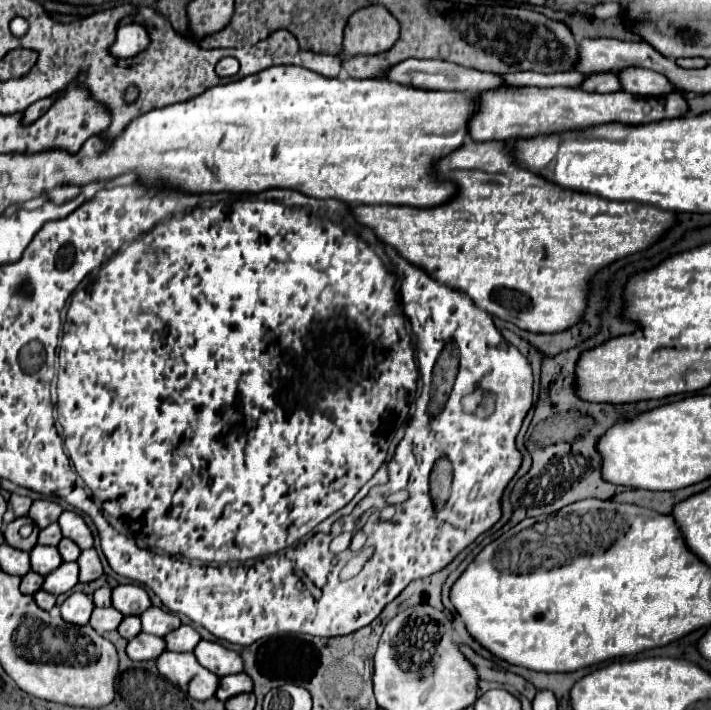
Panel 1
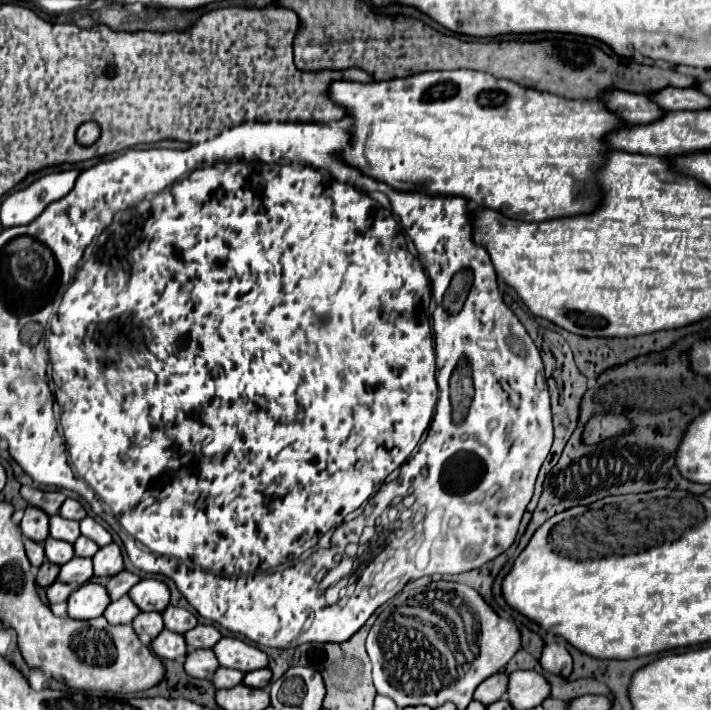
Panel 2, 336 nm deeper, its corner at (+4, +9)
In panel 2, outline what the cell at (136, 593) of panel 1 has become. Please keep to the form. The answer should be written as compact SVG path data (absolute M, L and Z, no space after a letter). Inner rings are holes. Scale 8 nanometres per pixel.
M140 580L128 596L142 612L164 612L170 604L170 590L160 580Z

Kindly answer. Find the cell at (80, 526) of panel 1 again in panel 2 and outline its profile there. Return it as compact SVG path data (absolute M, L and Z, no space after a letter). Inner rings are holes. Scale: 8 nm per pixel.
M86 516L86 518L80 522L80 532L82 532L86 538L94 540L98 546L106 546L106 544L112 542L110 532L108 532L104 526L100 526L100 524L98 524L94 518L90 518L90 516Z

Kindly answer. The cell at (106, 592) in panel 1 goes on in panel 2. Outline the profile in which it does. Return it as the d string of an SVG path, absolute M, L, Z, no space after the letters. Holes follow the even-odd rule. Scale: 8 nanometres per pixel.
M120 572L120 574L116 574L114 578L110 578L108 582L106 582L106 588L108 588L108 594L110 594L110 598L112 600L118 600L118 598L122 598L124 594L128 594L130 592L130 588L134 586L134 584L138 584L140 582L140 576L138 574L132 574L132 572Z

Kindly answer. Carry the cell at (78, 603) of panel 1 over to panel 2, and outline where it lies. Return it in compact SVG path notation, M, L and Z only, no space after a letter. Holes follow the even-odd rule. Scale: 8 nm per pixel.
M86 582L74 590L68 598L68 614L74 620L92 620L104 614L110 604L110 596L102 584Z

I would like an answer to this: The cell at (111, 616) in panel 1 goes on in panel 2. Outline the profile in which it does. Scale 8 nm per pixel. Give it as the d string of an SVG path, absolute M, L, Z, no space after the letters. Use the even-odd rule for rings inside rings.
M122 596L120 600L112 602L112 604L106 608L104 618L106 618L110 624L118 626L118 624L132 624L132 620L134 620L138 614L140 614L140 608L138 608L128 596Z

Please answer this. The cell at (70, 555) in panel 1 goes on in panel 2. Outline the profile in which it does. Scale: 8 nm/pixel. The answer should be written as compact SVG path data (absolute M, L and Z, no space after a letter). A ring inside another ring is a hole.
M80 536L76 542L74 542L74 550L76 550L76 556L88 556L88 558L92 558L98 550L100 550L100 546L96 546L92 540L88 540L86 536Z

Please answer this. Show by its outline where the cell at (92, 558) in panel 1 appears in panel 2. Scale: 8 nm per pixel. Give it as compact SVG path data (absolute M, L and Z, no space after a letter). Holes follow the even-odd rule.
M108 544L96 552L94 560L94 576L116 576L124 570L124 560L118 544Z

